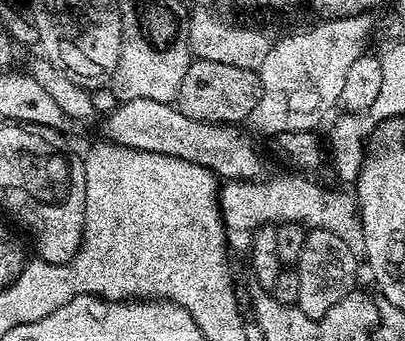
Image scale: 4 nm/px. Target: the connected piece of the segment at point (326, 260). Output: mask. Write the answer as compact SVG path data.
M308 229L307 239L301 248L301 256L297 263L300 278L300 298L298 307L304 318L320 318L329 312L352 290L356 289L355 277L361 270L361 264L353 258L349 247L341 240L341 236L322 229Z

